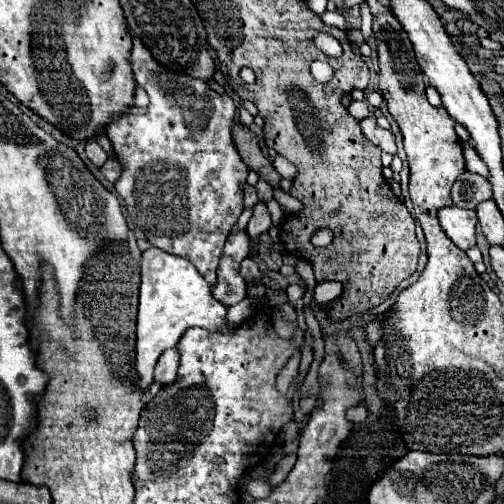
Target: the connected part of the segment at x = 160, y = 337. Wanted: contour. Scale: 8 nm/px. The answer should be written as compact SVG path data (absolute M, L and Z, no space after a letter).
M150 247L142 254L142 285L140 285L140 307L136 324L136 361L140 389L148 391L154 383L154 365L168 347L176 347L180 337L190 327L202 327L206 331L226 333L234 325L226 325L226 307L212 297L210 285L200 277L196 267L186 257L164 253L162 249Z

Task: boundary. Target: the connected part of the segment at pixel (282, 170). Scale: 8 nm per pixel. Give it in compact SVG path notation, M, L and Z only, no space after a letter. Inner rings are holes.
M276 155L276 159L274 159L274 169L276 169L282 177L286 177L286 179L296 177L296 167L294 167L288 159L284 159L284 157L280 157L280 155Z

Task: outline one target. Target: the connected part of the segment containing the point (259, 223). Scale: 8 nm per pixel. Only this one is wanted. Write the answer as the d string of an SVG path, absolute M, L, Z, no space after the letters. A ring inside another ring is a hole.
M256 203L256 205L254 205L254 215L252 215L250 223L248 223L248 235L256 241L260 233L264 233L264 231L268 231L268 229L272 229L272 227L274 227L274 225L272 225L268 207L266 207L264 203Z

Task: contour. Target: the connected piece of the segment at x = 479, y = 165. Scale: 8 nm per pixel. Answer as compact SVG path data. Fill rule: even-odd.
M468 141L461 142L463 147L463 155L467 171L482 175L486 179L489 177L489 170L485 163L480 159L475 149Z

